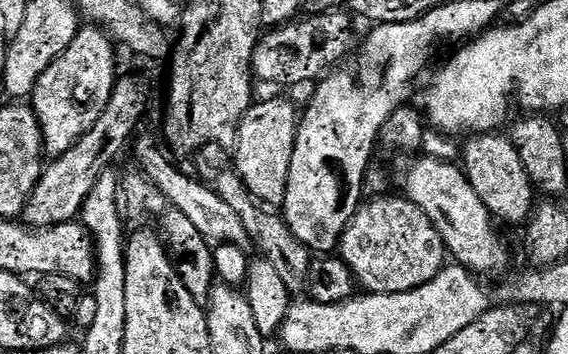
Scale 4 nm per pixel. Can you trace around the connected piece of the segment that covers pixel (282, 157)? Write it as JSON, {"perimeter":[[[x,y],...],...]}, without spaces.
{"perimeter":[[[272,97],[269,101],[257,100],[244,112],[240,130],[236,136],[234,168],[252,196],[265,207],[283,206],[286,199],[286,183],[290,179],[290,159],[294,155],[296,132],[301,114],[298,105]]]}

